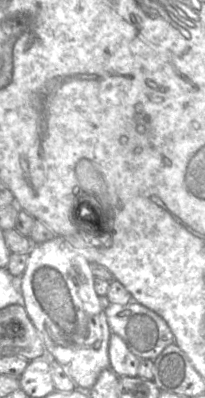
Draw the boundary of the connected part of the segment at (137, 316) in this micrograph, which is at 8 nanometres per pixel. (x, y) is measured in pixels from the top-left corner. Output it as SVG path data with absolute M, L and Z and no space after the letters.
M134 301L105 308L112 333L120 336L140 359L154 361L175 337L166 321L151 309Z

